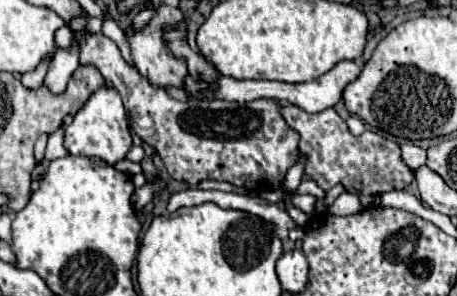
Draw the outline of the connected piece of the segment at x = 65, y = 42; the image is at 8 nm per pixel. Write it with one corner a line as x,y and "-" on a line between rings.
63,26
63,30
57,30
55,32
55,42
57,42
57,48
63,48
63,50
71,50
71,46
73,46
73,32
67,28
67,26

